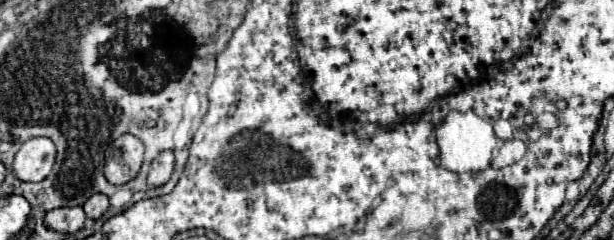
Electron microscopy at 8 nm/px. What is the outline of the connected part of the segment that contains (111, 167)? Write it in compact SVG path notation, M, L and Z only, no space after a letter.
M121 135L105 151L105 177L113 185L129 183L143 163L143 143L135 135Z

